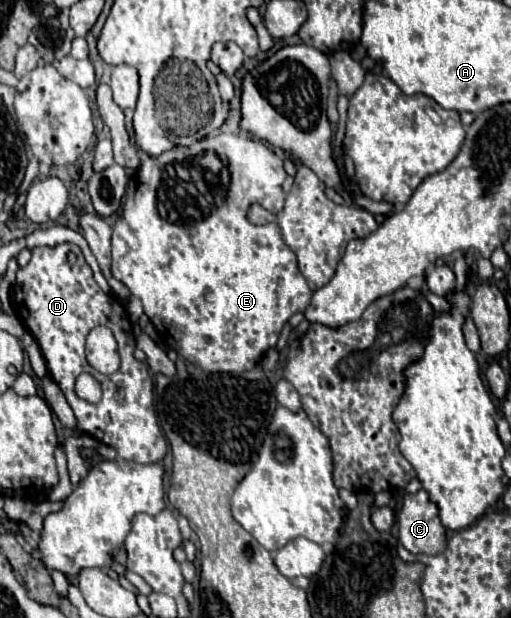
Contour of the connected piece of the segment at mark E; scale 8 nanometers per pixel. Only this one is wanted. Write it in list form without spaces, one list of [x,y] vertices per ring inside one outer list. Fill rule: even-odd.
[[[218,134],[218,140],[202,140],[196,142],[194,146],[176,146],[174,150],[162,154],[162,158],[152,160],[152,168],[148,172],[148,178],[140,180],[140,174],[130,178],[124,204],[122,204],[122,218],[114,224],[112,228],[112,276],[120,280],[122,284],[128,286],[128,290],[138,296],[144,304],[144,314],[150,318],[154,324],[158,336],[164,340],[164,344],[172,350],[176,350],[180,356],[184,356],[188,362],[198,364],[206,372],[246,372],[252,370],[264,356],[268,348],[274,348],[278,342],[278,336],[288,322],[288,318],[296,312],[304,312],[306,306],[310,304],[312,290],[308,288],[304,276],[298,270],[298,260],[296,254],[286,246],[282,232],[276,222],[264,224],[264,226],[254,226],[246,218],[246,210],[252,204],[260,204],[272,214],[278,214],[284,208],[284,190],[282,182],[286,180],[286,172],[282,168],[282,158],[278,158],[262,140],[254,140],[244,134]]]

